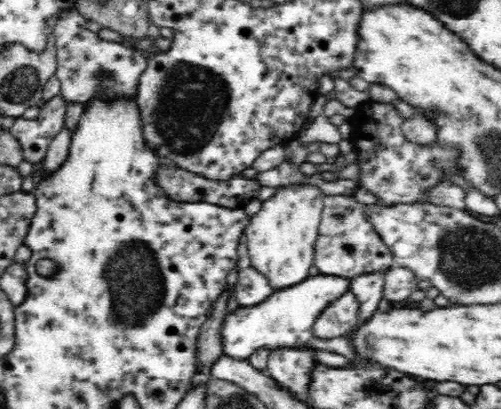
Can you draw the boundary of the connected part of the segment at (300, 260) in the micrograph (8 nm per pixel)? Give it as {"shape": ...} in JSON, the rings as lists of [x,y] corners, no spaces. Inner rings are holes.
{"shape":[[[310,178],[279,184],[273,195],[261,202],[259,211],[250,216],[245,228],[250,264],[269,277],[275,290],[309,276],[326,196],[322,186]]]}

